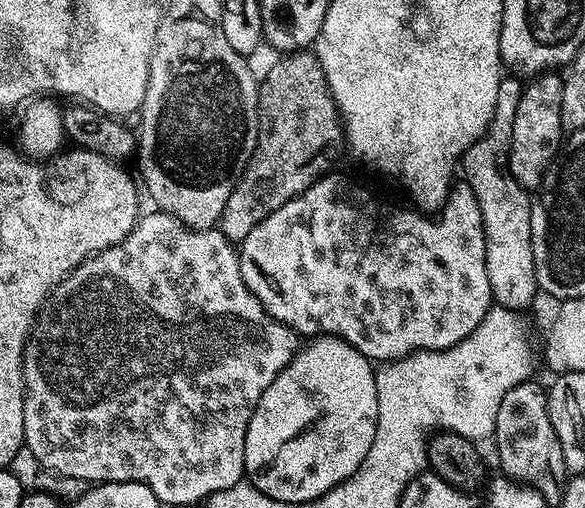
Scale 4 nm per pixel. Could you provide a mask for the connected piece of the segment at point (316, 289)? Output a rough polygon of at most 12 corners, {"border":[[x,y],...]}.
{"border":[[319,177],[240,243],[266,314],[374,363],[492,298],[480,209]]}

